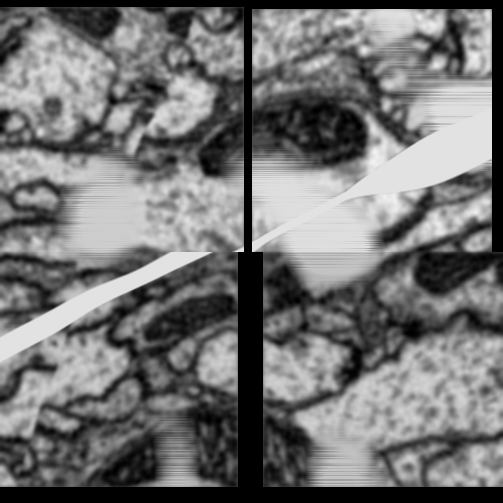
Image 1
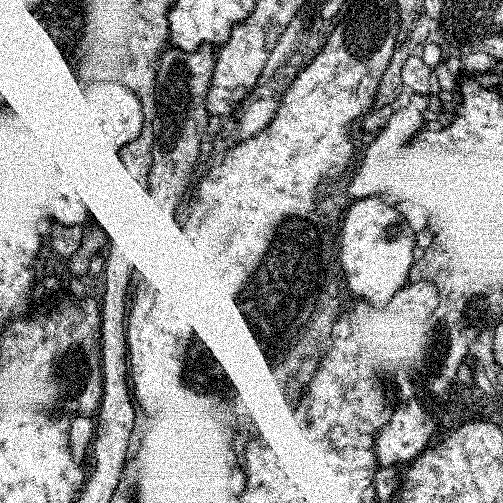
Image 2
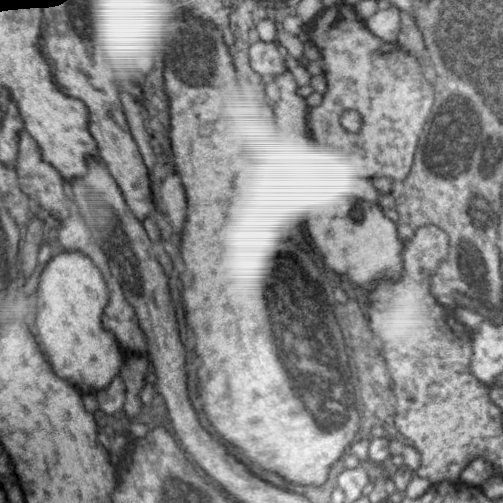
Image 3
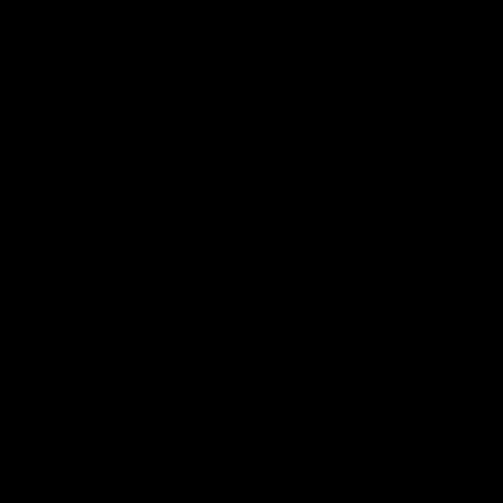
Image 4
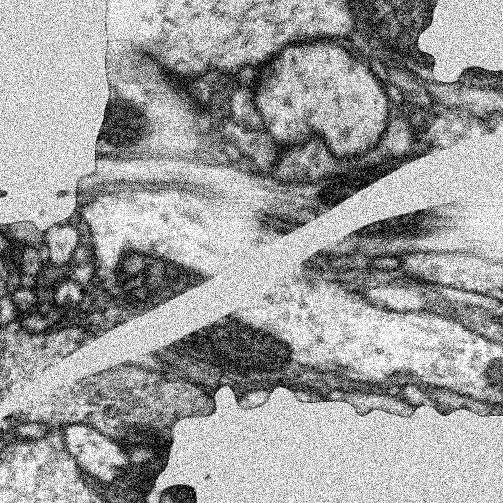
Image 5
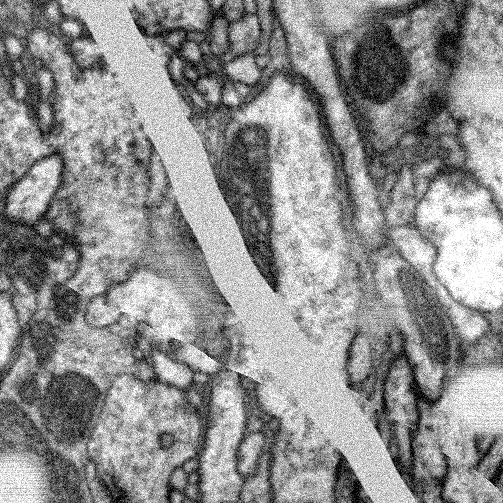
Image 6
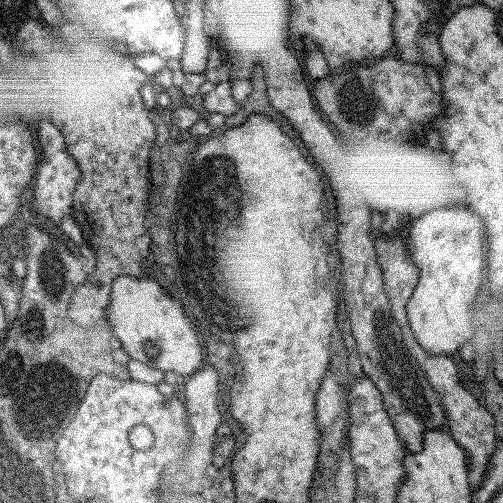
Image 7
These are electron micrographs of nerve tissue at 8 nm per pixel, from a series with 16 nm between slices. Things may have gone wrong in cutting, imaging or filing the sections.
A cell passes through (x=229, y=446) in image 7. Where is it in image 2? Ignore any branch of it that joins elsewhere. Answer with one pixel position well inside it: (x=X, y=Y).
(x=378, y=118)

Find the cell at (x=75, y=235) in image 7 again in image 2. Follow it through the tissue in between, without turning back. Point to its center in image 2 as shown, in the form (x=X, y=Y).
(x=404, y=384)

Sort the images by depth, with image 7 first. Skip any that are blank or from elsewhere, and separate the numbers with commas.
7, 2, 3, 5, 6, 1

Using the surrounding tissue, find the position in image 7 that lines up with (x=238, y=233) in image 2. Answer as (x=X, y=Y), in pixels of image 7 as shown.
(x=280, y=281)

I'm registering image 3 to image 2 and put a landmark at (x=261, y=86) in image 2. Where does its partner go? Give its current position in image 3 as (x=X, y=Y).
(x=152, y=166)

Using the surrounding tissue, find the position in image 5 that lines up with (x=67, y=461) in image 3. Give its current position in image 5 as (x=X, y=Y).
(x=210, y=23)

